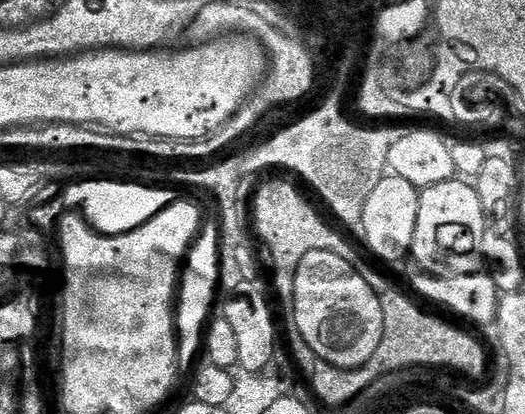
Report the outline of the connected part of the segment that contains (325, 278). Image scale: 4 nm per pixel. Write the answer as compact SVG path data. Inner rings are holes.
M310 251L305 253L305 257L301 257L301 265L297 265L293 285L293 309L294 322L299 330L299 336L303 338L306 350L335 367L350 369L365 365L365 361L369 361L369 357L377 353L377 345L381 345L385 322L381 313L381 301L377 293L373 293L369 281L365 281L365 277L361 277L361 273L353 269L351 260L337 257L337 253Z

